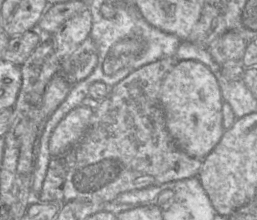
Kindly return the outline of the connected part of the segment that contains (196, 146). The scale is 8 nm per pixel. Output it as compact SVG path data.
M181 60L165 76L160 100L164 108L166 127L178 148L188 156L203 160L224 134L223 98L217 78L204 64Z

